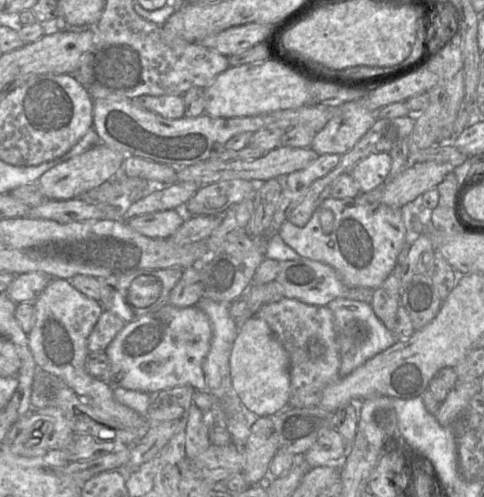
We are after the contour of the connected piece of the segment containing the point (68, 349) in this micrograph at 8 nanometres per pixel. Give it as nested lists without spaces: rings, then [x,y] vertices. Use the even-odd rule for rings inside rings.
[[[52,278],[35,298],[34,309],[35,323],[27,336],[37,369],[59,377],[95,411],[103,412],[126,427],[148,430],[144,416],[117,402],[113,396],[113,387],[95,379],[85,369],[85,359],[89,353],[88,337],[104,310],[100,302],[83,295],[69,280]]]

